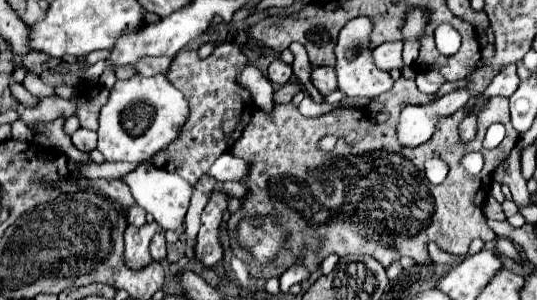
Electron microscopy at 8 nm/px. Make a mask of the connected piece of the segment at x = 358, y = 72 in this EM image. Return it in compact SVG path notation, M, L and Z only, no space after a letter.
M355 17L351 19L345 29L341 29L339 33L339 43L335 47L335 55L337 55L337 79L339 79L339 89L345 95L351 97L379 97L381 93L389 91L393 81L391 75L387 71L381 71L373 65L373 57L371 51L367 49L369 45L369 33L371 33L371 21L367 17Z

